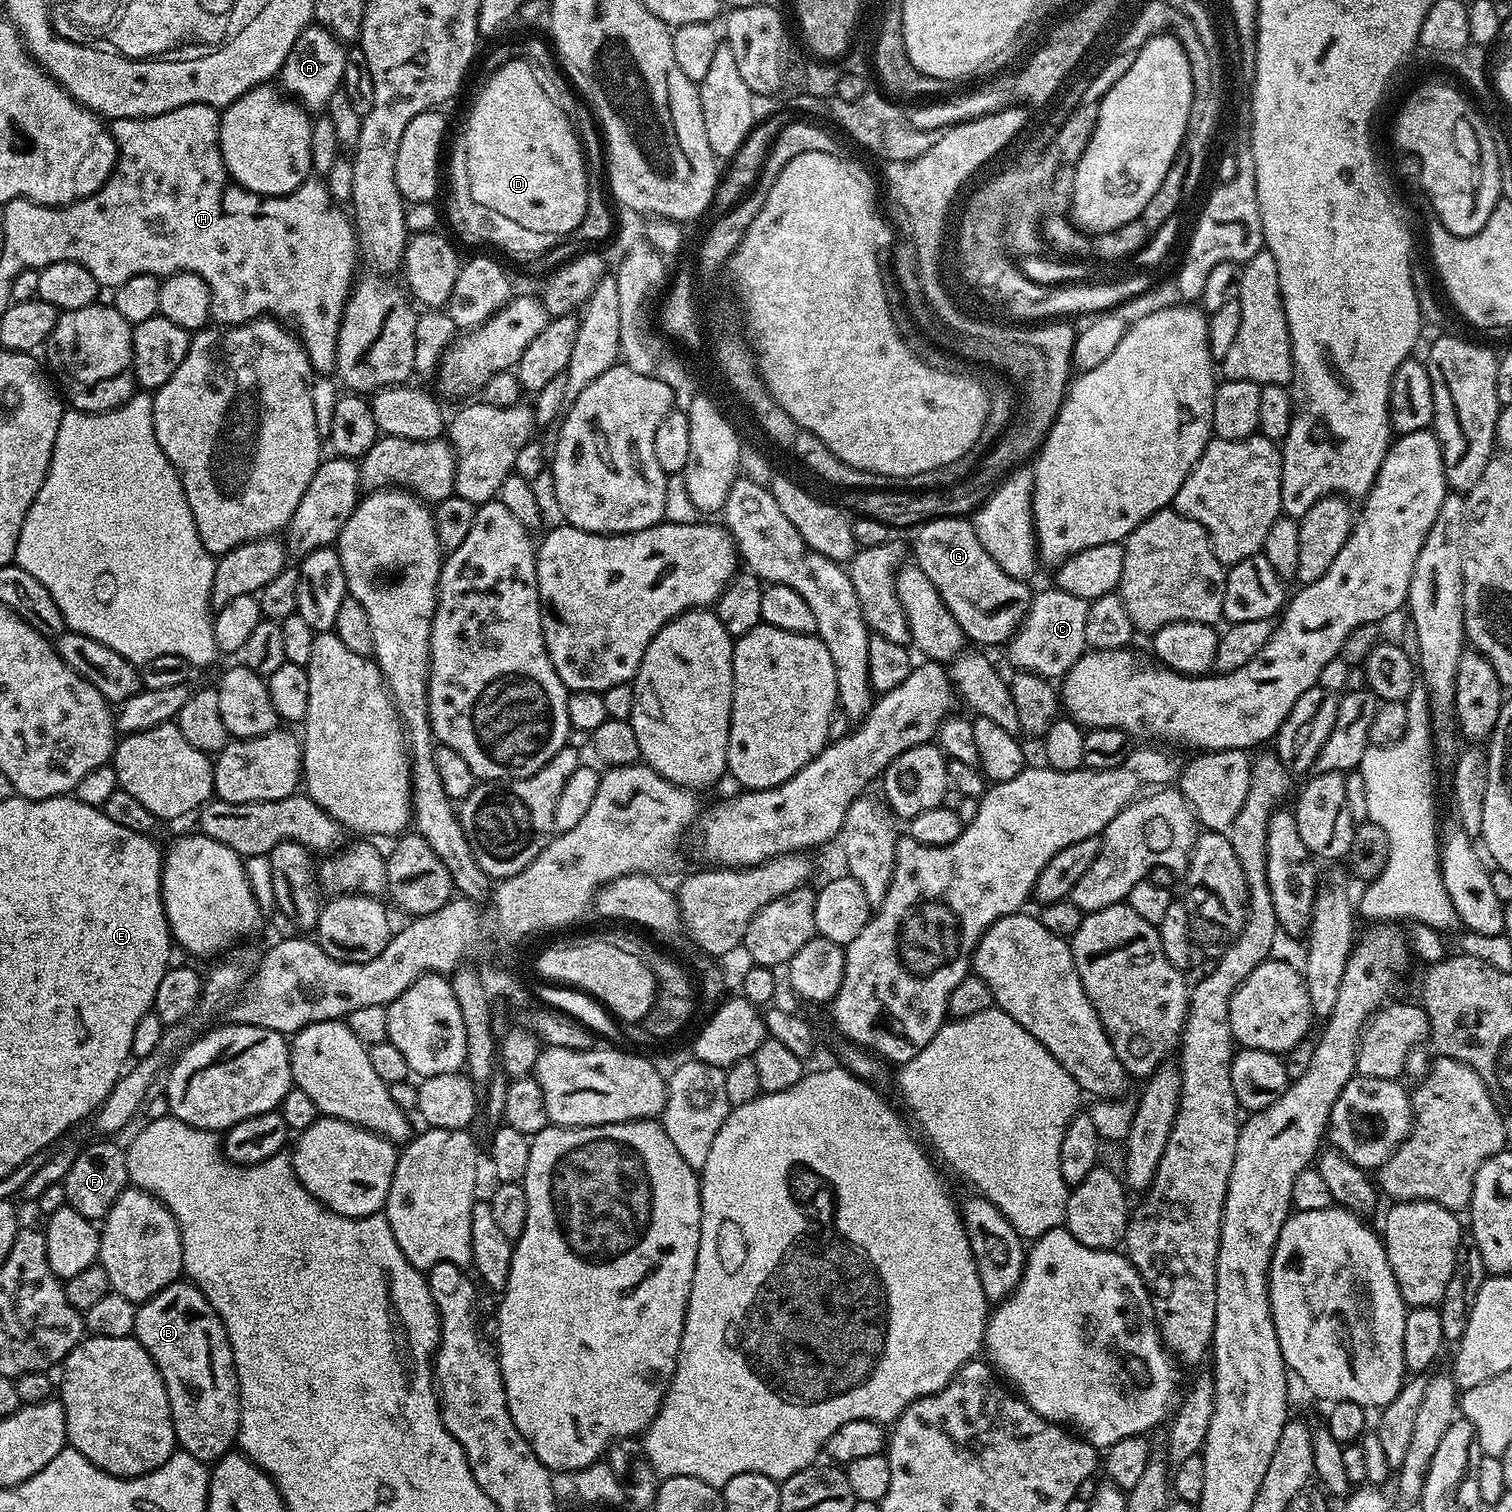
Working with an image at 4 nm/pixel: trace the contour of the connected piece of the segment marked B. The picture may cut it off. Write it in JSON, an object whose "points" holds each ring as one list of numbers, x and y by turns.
{"points":[[181,1278,154,1294,149,1300,143,1301,136,1310,134,1338,148,1351,162,1374,172,1411,177,1445,194,1458,205,1462,218,1461,226,1453,233,1451,240,1434,240,1387,236,1381,232,1347,224,1323,220,1321,214,1306,204,1297,202,1290]]}

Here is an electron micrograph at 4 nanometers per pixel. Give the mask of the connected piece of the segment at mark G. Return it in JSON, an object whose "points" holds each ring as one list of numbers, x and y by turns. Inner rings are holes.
{"points":[[951,516,926,520,919,525,916,534,914,563,926,578,930,578,965,637,980,644,1007,645,1024,621,1033,589,1028,589,1021,577,1006,574,1006,570,986,554,971,519]]}

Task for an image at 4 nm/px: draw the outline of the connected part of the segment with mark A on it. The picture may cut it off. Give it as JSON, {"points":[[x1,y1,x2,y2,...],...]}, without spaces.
{"points":[[313,22,302,30,302,34,298,34,294,46,290,46,290,54,286,54,286,62,278,73,279,87,299,101,309,113,323,113,333,94,341,91,346,58,345,45,337,40,336,35]]}

